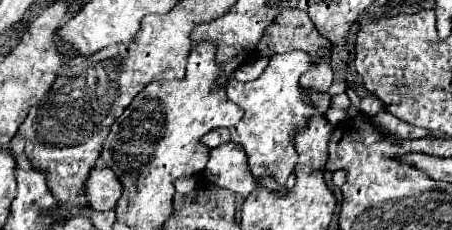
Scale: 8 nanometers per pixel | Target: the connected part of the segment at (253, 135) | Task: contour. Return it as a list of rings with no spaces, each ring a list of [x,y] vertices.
[[[292,50],[286,54],[274,54],[264,74],[252,82],[238,82],[232,78],[226,86],[226,94],[244,110],[244,118],[232,128],[214,128],[202,138],[202,142],[208,148],[216,148],[224,142],[242,144],[248,154],[250,172],[254,176],[272,176],[282,186],[298,162],[294,136],[314,114],[318,114],[314,102],[304,98],[304,88],[300,86],[300,76],[312,70],[316,62],[318,56],[310,56],[304,50]]]

